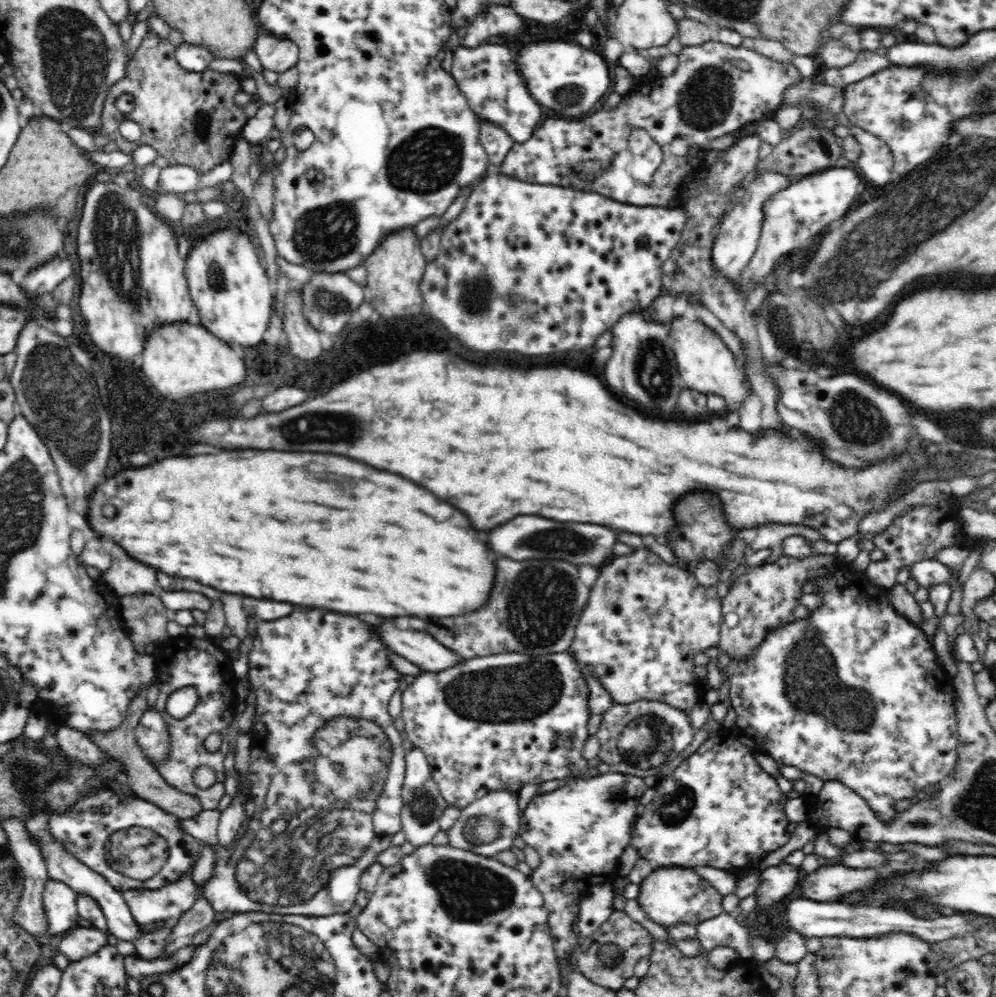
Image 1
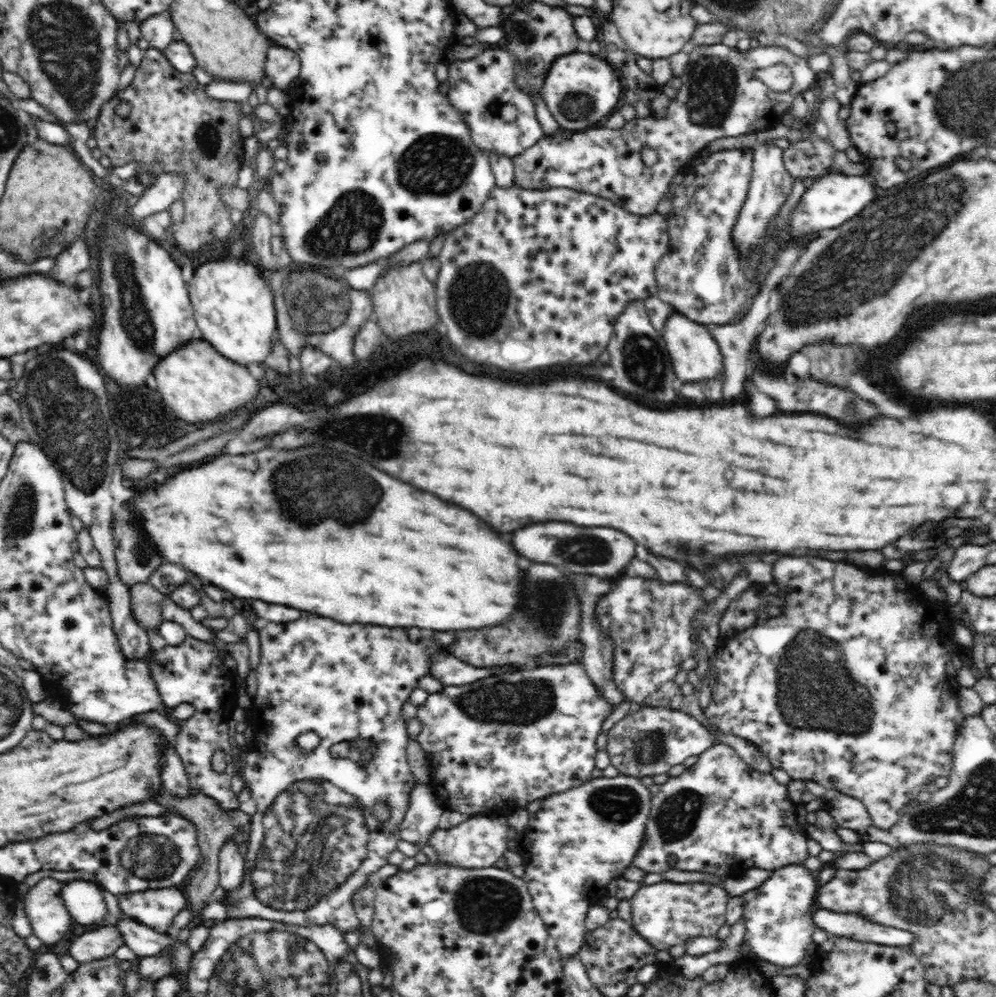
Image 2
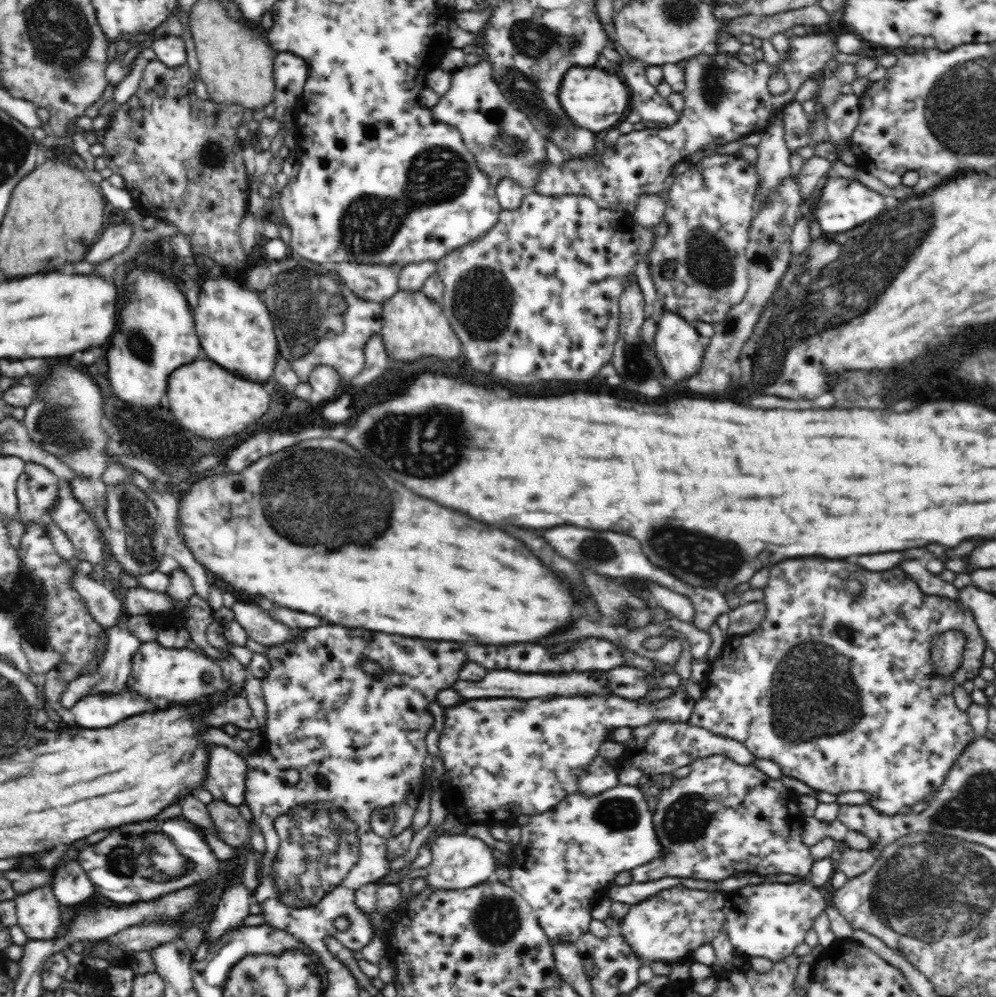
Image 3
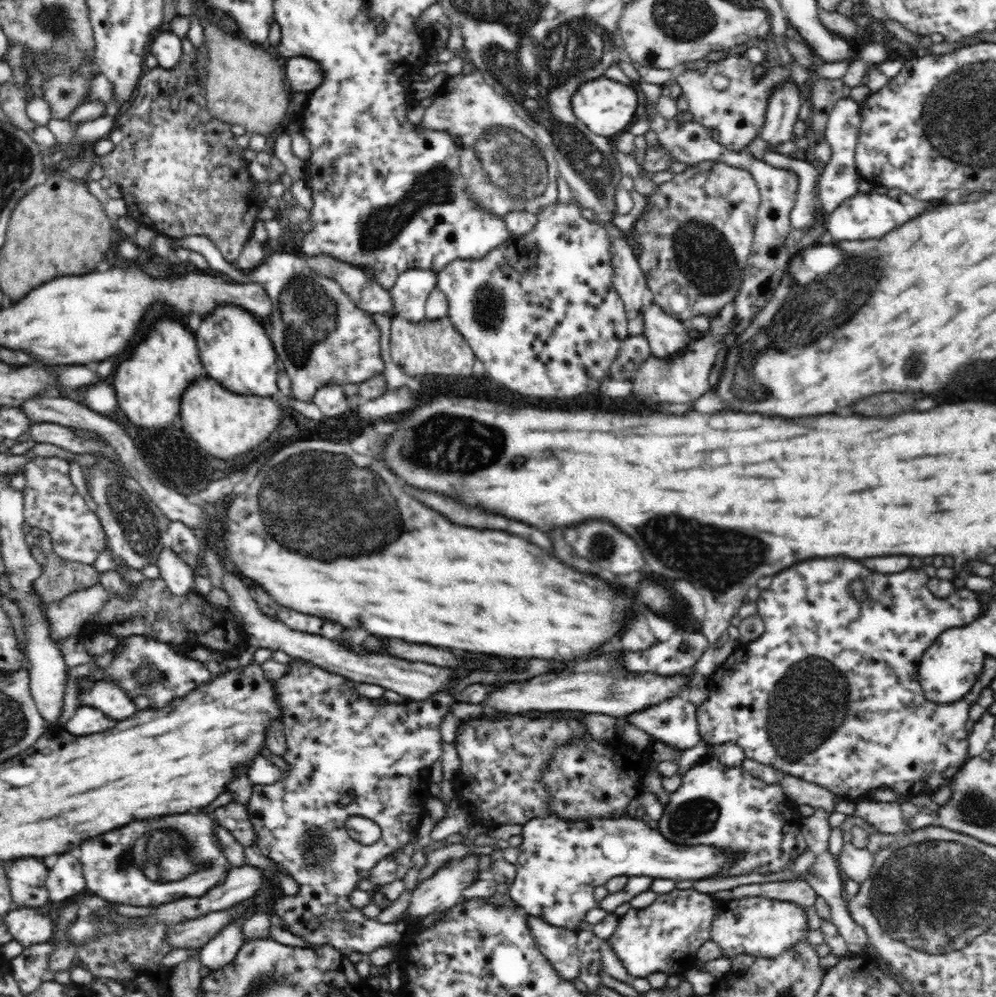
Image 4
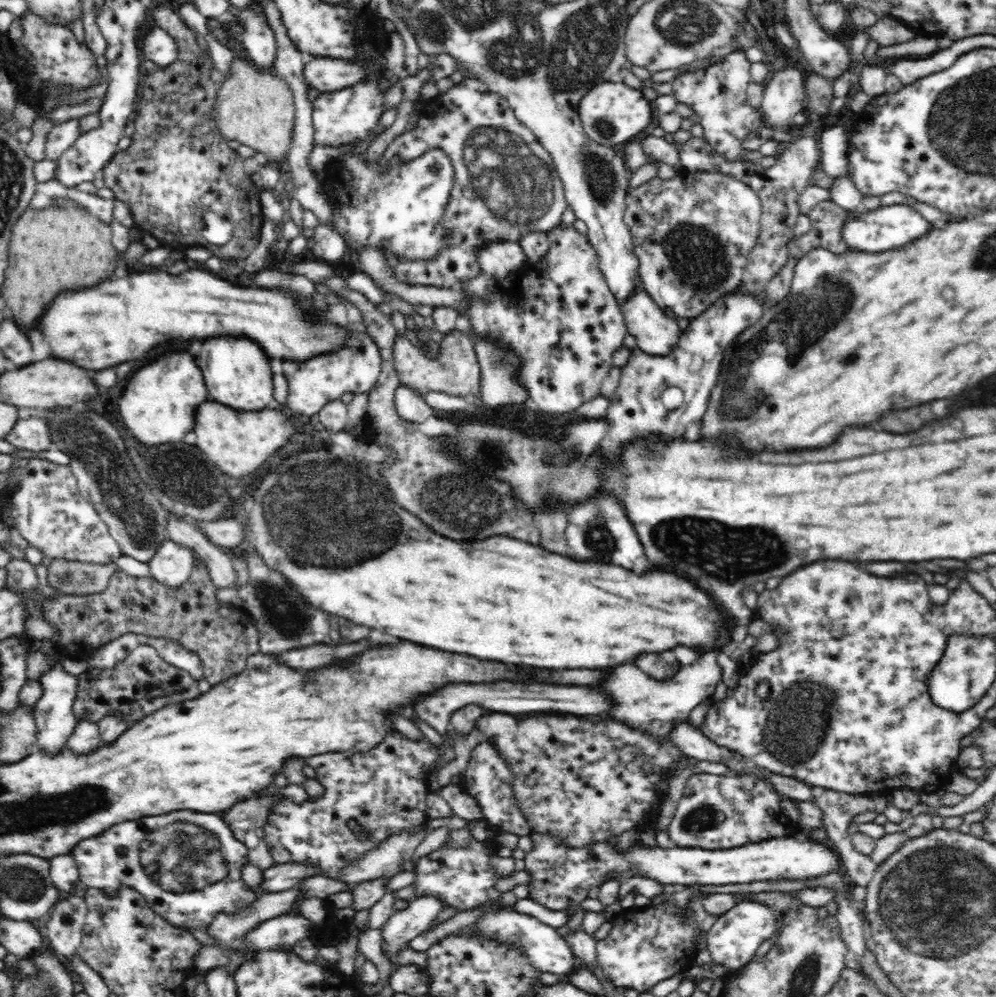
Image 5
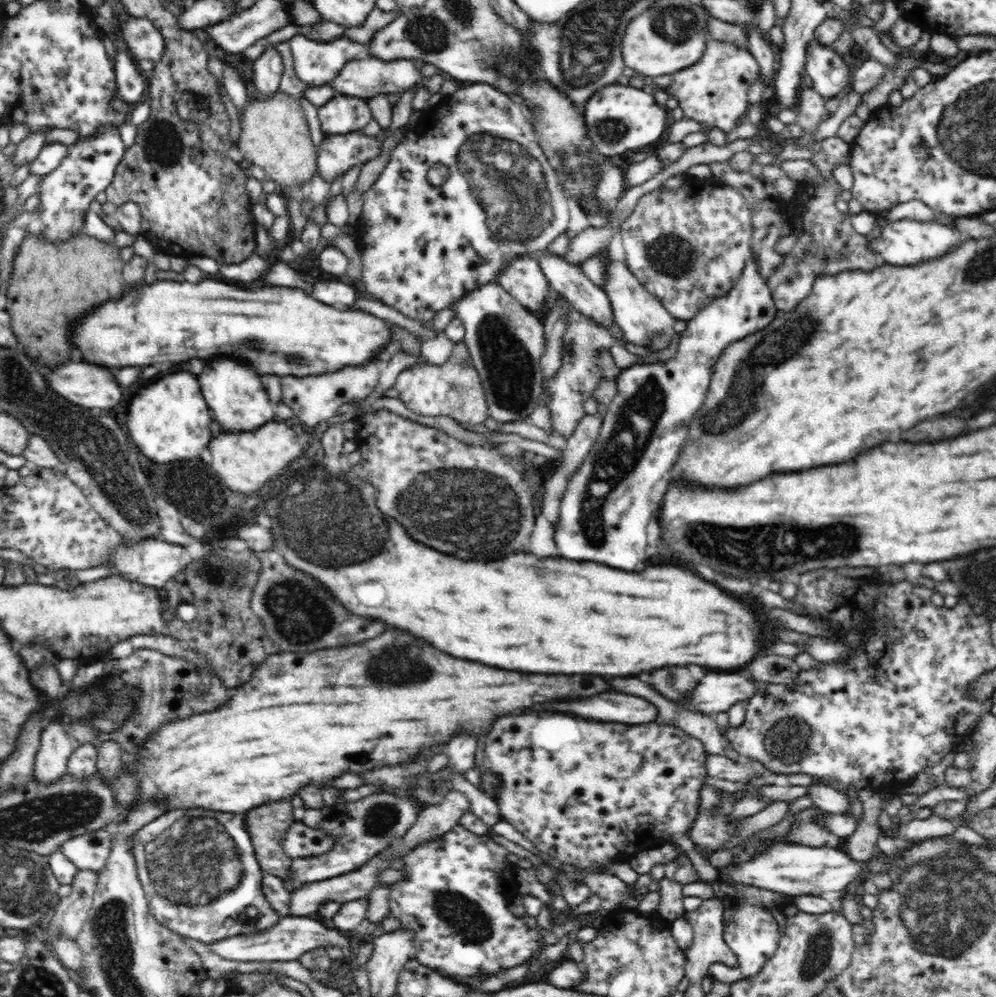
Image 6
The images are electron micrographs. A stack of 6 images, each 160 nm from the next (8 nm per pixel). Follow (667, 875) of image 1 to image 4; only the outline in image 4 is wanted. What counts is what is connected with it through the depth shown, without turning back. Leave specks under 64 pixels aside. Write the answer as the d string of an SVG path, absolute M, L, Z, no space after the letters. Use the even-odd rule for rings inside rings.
M693 888L658 894L650 906L643 909L631 906L619 917L619 923L608 939L609 945L633 979L647 978L656 972L683 976L695 968L697 950L711 938L711 924L718 903L710 895L700 894Z

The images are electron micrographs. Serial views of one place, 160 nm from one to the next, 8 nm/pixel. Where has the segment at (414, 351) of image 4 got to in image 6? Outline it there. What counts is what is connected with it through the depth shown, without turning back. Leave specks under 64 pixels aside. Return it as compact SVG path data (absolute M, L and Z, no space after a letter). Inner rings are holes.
M459 341L455 343L448 362L441 365L416 365L403 370L394 384L397 398L404 402L406 408L420 416L450 416L459 424L472 424L470 430L483 430L489 416L489 406L478 371L472 364L468 347Z

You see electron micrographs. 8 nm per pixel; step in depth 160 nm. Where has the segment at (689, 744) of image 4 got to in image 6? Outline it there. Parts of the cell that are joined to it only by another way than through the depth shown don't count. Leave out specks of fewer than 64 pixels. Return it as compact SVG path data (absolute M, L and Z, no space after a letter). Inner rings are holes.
M706 752L706 755L707 774L715 778L728 780L728 782L746 784L754 776L764 776L764 772L767 770L766 766L756 761L751 761L750 764L741 764L741 762L735 762L720 755L709 754L708 752Z

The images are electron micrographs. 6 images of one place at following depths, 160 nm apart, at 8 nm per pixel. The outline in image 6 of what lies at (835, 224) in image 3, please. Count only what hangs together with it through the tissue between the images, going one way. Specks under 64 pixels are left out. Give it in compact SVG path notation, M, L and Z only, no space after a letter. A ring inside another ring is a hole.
M907 218L890 221L889 225L882 227L881 237L877 239L869 237L869 234L866 237L868 237L868 250L894 266L916 266L920 262L940 258L942 254L948 254L950 250L954 250L954 246L958 246L958 242L961 243L966 239L966 235L956 228L937 222L918 222Z

